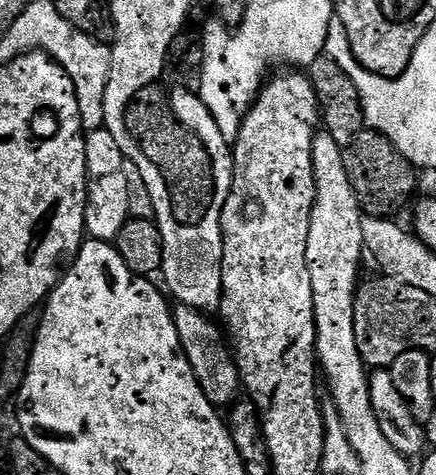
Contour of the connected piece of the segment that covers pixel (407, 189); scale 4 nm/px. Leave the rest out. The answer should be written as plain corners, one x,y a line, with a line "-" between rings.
365,128
349,146
343,147
346,176
354,188
360,209
369,218
392,218
412,198
416,190
417,167
412,165
384,134

